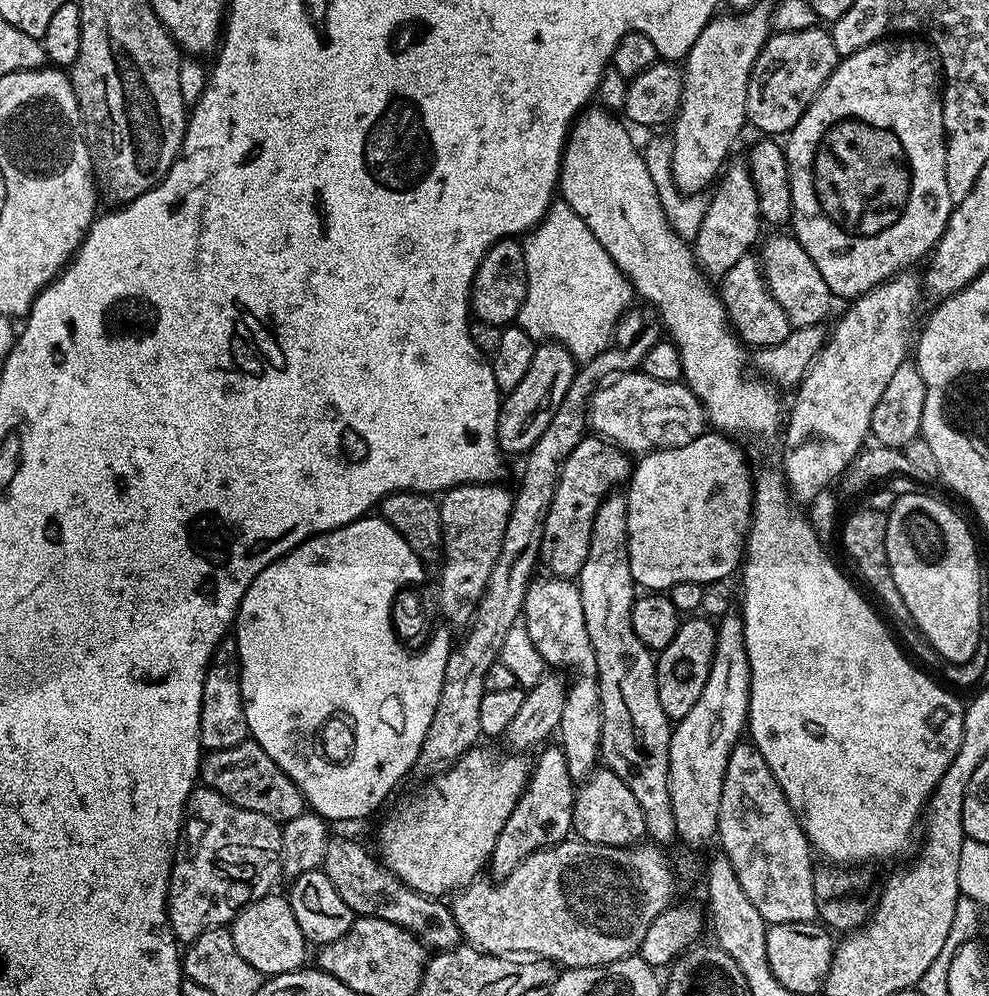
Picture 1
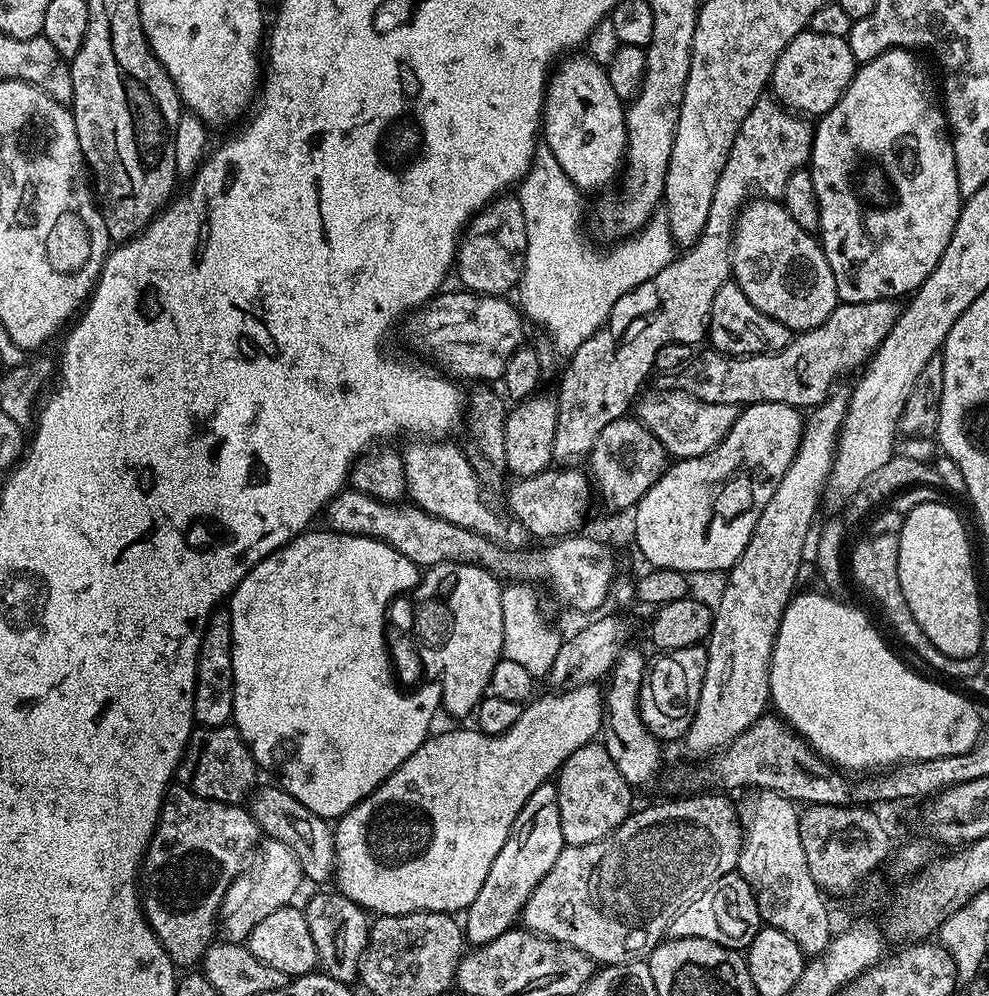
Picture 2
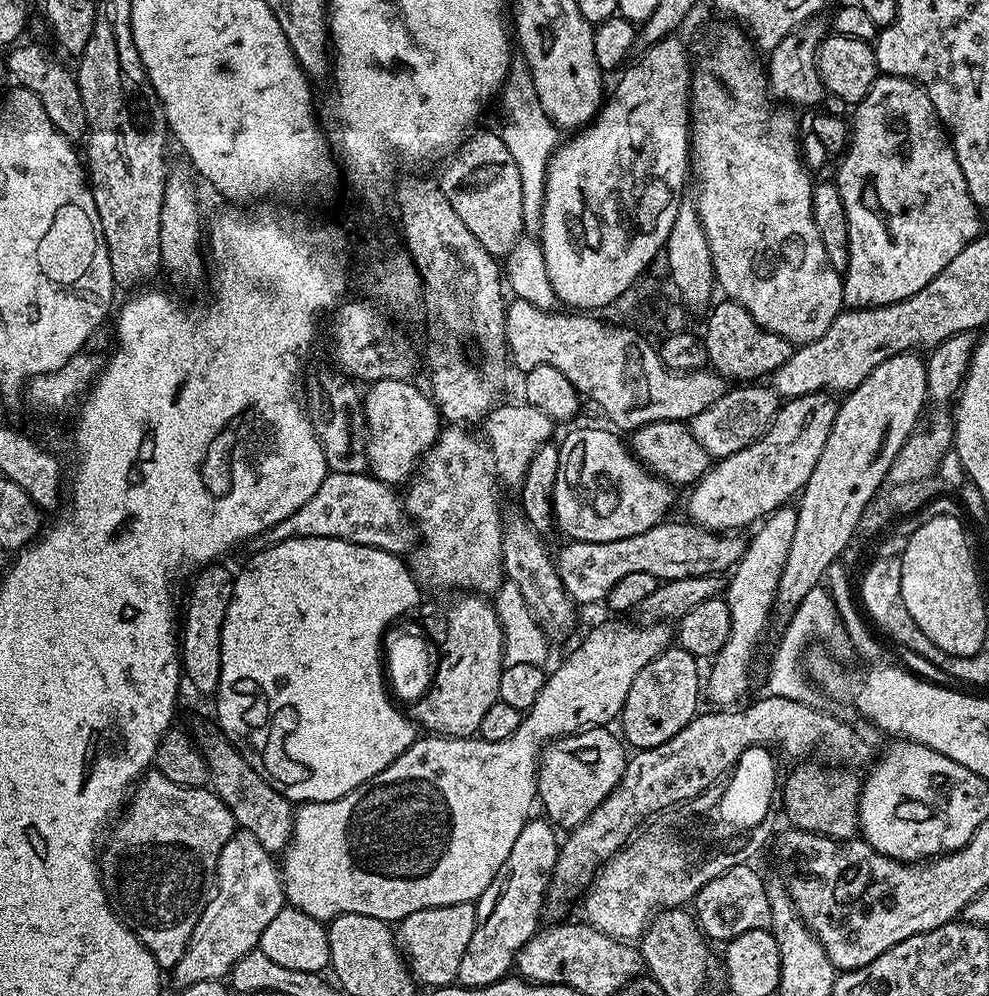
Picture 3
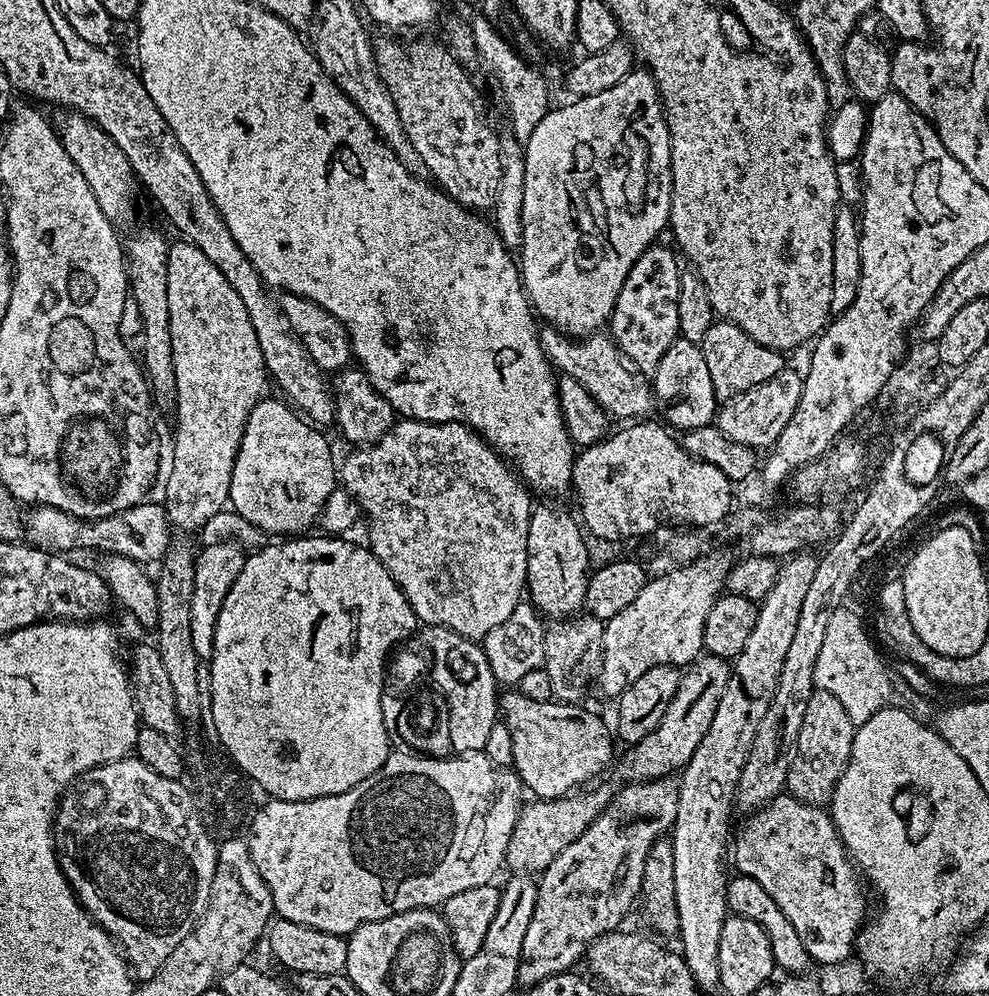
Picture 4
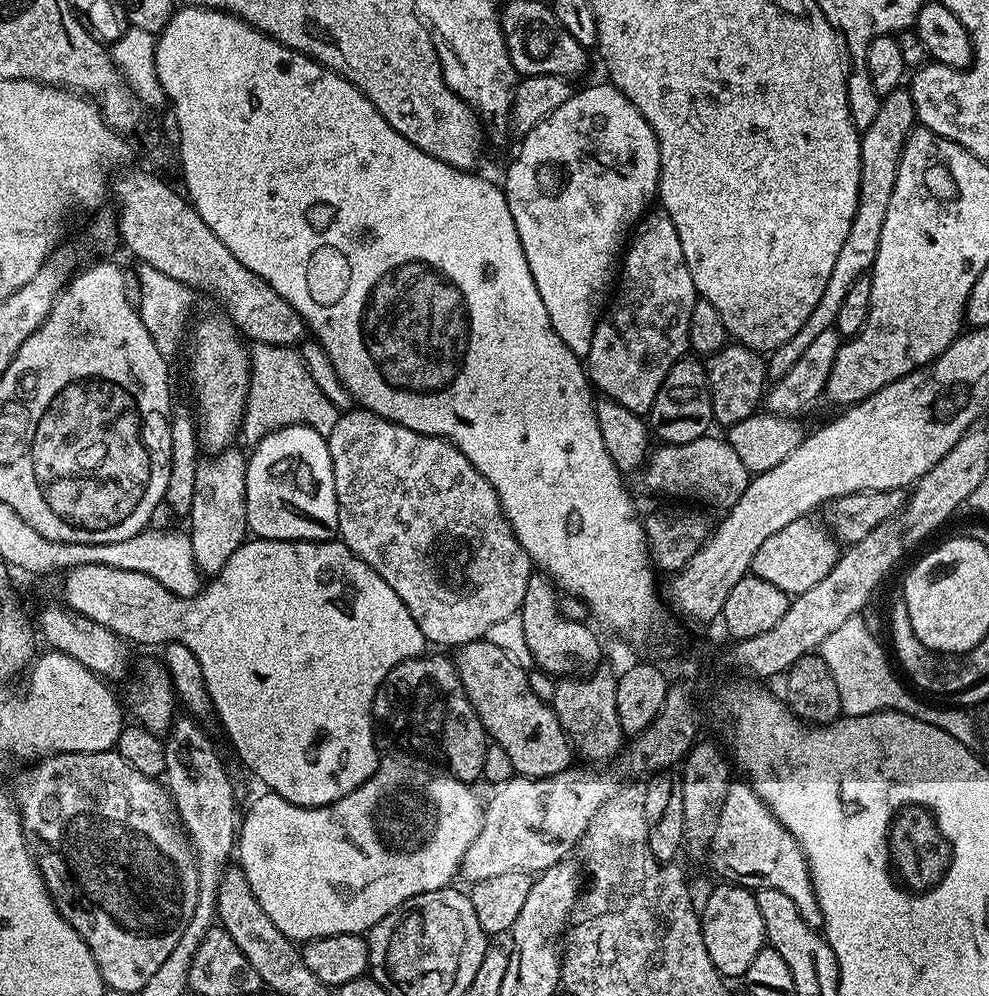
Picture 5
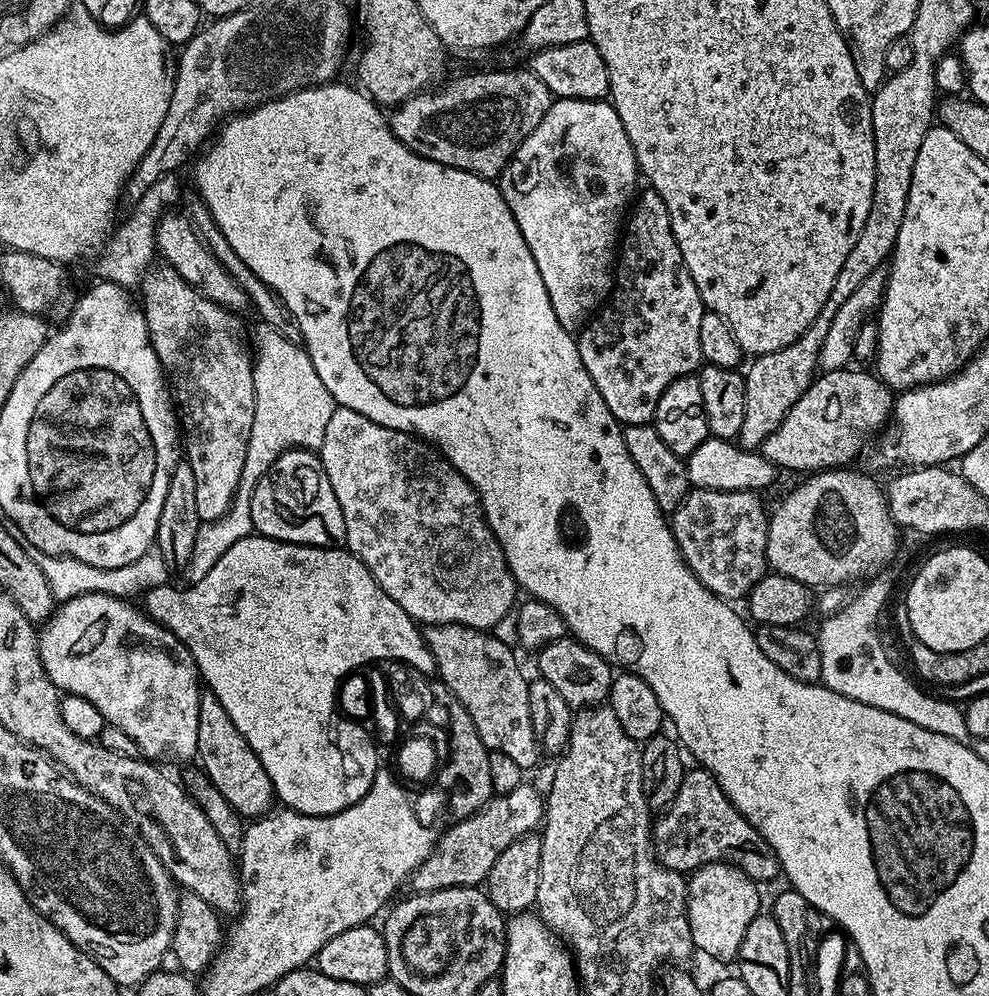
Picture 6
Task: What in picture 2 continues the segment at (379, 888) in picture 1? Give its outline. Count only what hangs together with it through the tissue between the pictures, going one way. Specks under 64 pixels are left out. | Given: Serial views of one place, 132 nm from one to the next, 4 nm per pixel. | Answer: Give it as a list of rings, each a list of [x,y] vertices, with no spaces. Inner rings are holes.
[[[279,786],[257,787],[250,797],[250,811],[254,822],[267,839],[282,842],[282,846],[290,846],[294,858],[298,858],[300,868],[309,881],[313,880],[316,886],[324,886],[327,885],[324,884],[327,880],[329,883],[333,879],[336,870],[336,838],[329,821],[302,806],[298,798]]]

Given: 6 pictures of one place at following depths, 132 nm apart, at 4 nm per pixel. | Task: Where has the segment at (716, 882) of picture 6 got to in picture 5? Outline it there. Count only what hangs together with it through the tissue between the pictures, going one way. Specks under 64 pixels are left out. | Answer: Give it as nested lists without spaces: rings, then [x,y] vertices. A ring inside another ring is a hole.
[[[720,882],[702,904],[700,929],[706,942],[706,950],[710,954],[710,962],[725,978],[743,977],[744,972],[754,962],[754,954],[765,947],[762,914],[758,914],[758,902],[749,889],[736,882]]]

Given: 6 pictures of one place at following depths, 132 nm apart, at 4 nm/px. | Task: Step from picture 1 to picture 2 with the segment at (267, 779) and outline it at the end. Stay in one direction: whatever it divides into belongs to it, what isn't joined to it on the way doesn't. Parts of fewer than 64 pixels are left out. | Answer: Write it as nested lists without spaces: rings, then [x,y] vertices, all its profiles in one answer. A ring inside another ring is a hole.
[[[196,726],[193,727],[192,736],[180,759],[180,767],[176,769],[175,779],[183,787],[207,800],[243,805],[257,787],[256,772],[258,773],[256,760],[252,757],[248,743],[240,737],[238,729],[234,726],[222,728]]]

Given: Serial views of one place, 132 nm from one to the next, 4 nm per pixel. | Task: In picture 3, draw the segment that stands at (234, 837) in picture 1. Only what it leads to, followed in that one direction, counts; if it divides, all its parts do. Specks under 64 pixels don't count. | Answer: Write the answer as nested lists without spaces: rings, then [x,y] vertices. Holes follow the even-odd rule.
[[[149,770],[136,781],[134,795],[115,824],[98,864],[104,893],[124,925],[154,954],[158,966],[175,969],[216,891],[218,858],[222,846],[238,831],[236,820],[207,787],[178,786],[166,774]]]

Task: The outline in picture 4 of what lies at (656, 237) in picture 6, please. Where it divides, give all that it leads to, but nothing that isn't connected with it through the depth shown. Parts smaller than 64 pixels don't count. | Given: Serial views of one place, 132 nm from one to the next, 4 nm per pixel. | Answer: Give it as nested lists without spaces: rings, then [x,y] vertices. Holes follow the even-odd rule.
[[[653,244],[641,254],[638,262],[634,262],[634,266],[630,266],[630,274],[626,274],[626,282],[622,282],[610,321],[610,335],[616,347],[644,374],[655,373],[662,354],[666,354],[680,336],[678,286],[682,264],[677,253],[671,247],[663,248],[662,244]]]

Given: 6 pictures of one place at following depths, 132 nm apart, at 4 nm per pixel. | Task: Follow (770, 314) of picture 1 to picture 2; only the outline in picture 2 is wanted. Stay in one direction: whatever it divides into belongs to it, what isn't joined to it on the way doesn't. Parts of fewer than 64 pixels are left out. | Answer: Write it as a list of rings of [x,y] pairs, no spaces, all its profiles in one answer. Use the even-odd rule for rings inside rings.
[[[734,282],[718,286],[718,294],[714,294],[714,306],[710,306],[708,315],[707,339],[712,339],[711,347],[718,352],[725,352],[728,356],[757,356],[767,352],[777,352],[792,341],[791,328],[782,326],[774,318],[762,314],[746,294]]]

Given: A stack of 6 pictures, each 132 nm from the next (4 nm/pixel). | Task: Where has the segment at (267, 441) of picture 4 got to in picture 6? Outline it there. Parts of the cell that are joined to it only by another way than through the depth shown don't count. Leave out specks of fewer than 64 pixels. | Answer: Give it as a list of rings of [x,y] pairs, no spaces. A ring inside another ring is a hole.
[[[292,448],[273,462],[252,492],[252,526],[259,535],[287,544],[310,544],[314,548],[345,547],[346,522],[342,518],[342,506],[338,506],[338,498],[334,498],[330,478],[326,478],[320,457],[315,451]]]

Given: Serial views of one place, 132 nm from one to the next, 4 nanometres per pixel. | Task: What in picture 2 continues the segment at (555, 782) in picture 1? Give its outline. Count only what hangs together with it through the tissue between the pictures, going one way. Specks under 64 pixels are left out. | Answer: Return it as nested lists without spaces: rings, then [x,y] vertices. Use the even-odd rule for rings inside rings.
[[[549,782],[538,786],[530,798],[522,806],[518,818],[514,818],[514,826],[506,838],[506,846],[498,850],[498,858],[490,865],[490,874],[486,874],[486,882],[482,882],[482,890],[478,890],[478,898],[470,902],[462,927],[467,943],[479,946],[486,942],[494,942],[517,923],[524,911],[524,903],[530,894],[550,874],[550,866],[558,862],[558,854],[566,847],[562,838],[562,818],[558,818],[558,798],[556,785]]]

